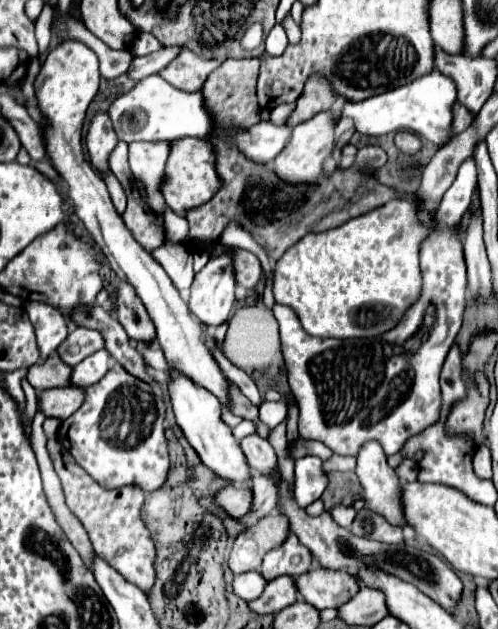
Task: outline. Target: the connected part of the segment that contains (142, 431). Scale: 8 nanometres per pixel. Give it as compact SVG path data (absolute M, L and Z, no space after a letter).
M111 363L107 375L85 389L85 401L71 417L63 419L57 439L67 447L75 461L103 487L115 489L137 485L145 493L163 487L169 473L169 453L163 433L165 403L153 389L129 375L119 363Z

